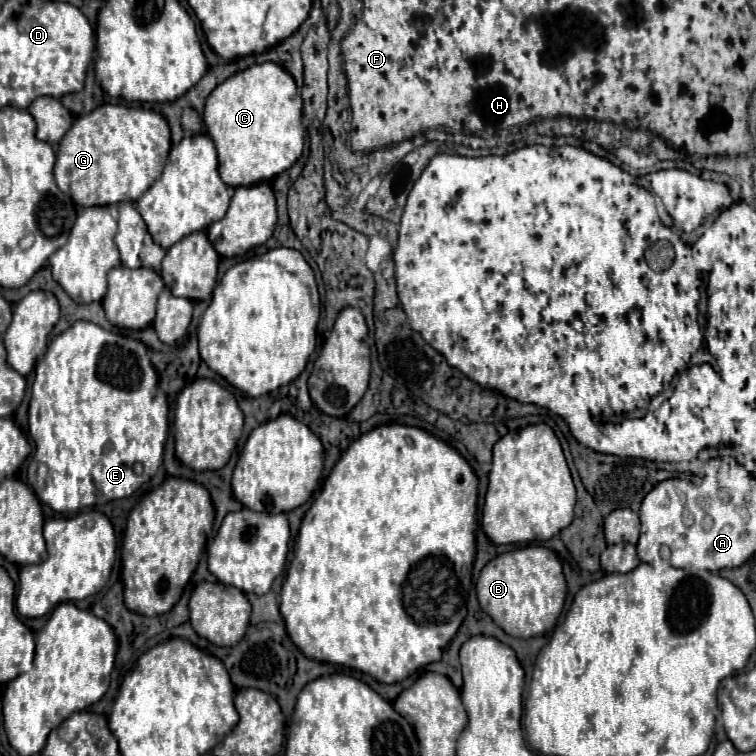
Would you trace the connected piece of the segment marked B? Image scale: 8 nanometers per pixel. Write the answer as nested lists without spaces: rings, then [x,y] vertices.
[[[524,546],[488,562],[476,582],[482,610],[510,636],[532,638],[550,632],[564,608],[566,580],[558,556],[544,546]]]

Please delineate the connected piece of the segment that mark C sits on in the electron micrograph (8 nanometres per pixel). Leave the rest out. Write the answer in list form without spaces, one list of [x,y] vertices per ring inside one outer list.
[[[274,62],[254,64],[216,86],[206,100],[204,124],[216,144],[220,178],[232,188],[272,182],[302,154],[302,96],[294,78]]]

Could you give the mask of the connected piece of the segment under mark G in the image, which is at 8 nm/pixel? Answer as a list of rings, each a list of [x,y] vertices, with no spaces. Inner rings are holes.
[[[104,104],[90,114],[78,116],[58,144],[54,178],[62,192],[66,192],[78,206],[110,206],[118,202],[136,202],[152,182],[162,174],[166,156],[170,152],[170,128],[162,114],[142,108]]]

